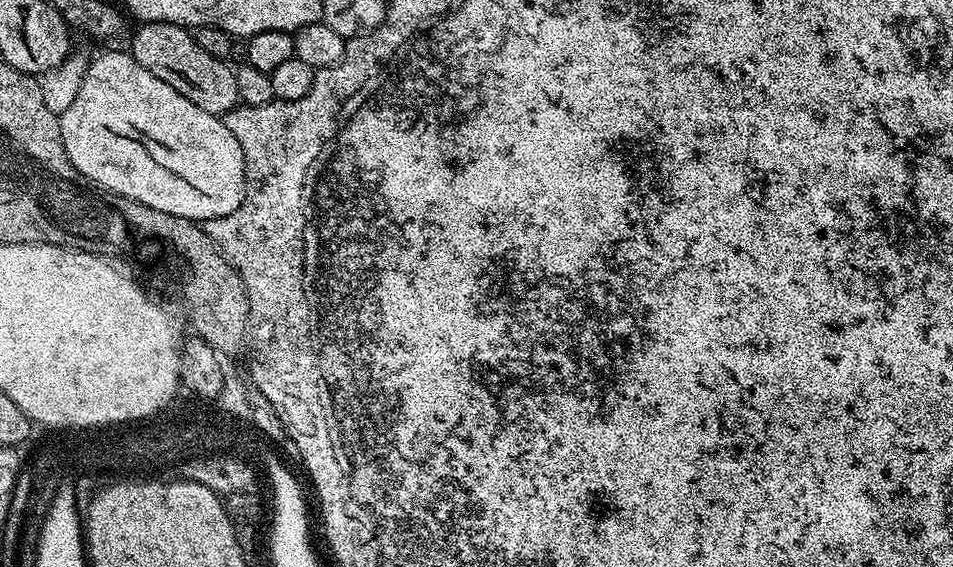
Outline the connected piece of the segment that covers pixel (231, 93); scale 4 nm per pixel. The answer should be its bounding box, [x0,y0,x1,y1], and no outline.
[130,22,241,117]

